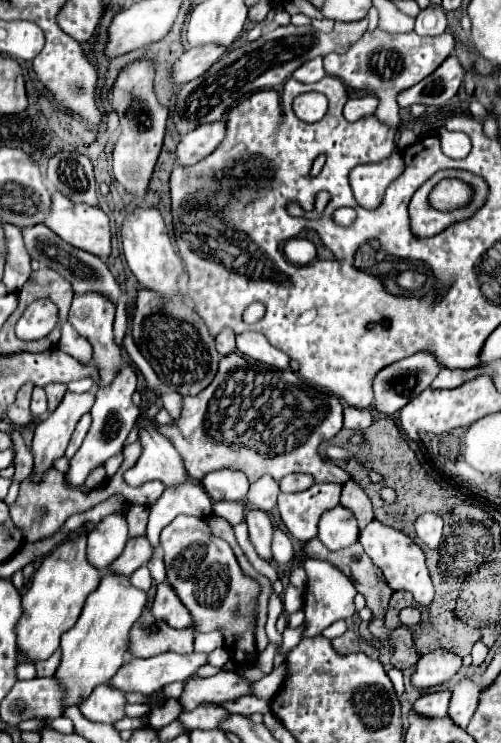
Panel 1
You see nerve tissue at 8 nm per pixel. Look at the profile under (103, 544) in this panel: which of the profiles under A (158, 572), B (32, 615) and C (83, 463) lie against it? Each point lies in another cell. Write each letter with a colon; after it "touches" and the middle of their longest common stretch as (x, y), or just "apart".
A: apart
B: touches (87, 554)
C: apart

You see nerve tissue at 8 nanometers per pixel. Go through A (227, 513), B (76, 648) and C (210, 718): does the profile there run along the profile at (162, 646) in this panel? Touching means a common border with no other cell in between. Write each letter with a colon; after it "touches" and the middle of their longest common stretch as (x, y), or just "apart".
A: apart
B: touches (131, 630)
C: apart

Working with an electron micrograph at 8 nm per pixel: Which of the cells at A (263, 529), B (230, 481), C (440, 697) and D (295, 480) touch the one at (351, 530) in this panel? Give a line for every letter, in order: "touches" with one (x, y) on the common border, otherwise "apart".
A: apart
B: apart
C: apart
D: apart

